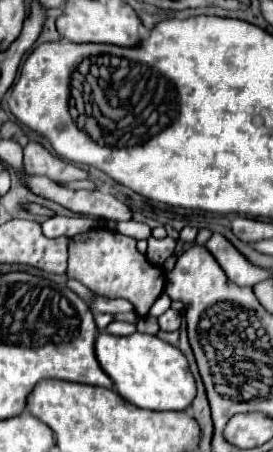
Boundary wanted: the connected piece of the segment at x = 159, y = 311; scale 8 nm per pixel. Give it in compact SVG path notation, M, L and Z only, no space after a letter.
M163 293L163 295L159 295L159 299L153 303L153 307L151 307L149 315L159 317L159 315L163 315L169 307L171 307L171 299L169 299L169 295L167 295L167 293Z

